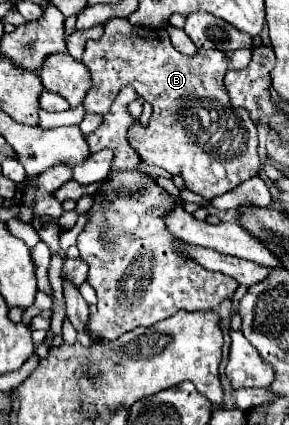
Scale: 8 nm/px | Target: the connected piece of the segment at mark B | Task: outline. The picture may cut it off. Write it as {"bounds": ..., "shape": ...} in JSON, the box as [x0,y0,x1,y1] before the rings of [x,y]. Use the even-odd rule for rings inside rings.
{"bounds":[82,17,260,199],"shape":[[[114,17],[104,25],[100,39],[86,43],[82,61],[92,75],[92,87],[86,93],[84,109],[86,113],[104,117],[120,89],[126,85],[134,87],[154,111],[146,129],[140,125],[132,127],[128,143],[144,163],[180,175],[186,189],[204,199],[212,199],[252,179],[260,171],[256,125],[246,109],[238,111],[230,105],[224,87],[224,75],[230,69],[246,67],[250,57],[250,49],[238,49],[234,53],[198,49],[194,57],[186,57],[170,45],[166,29],[142,29],[130,25],[128,19]],[[218,149],[224,149],[228,159],[220,155]]]}

